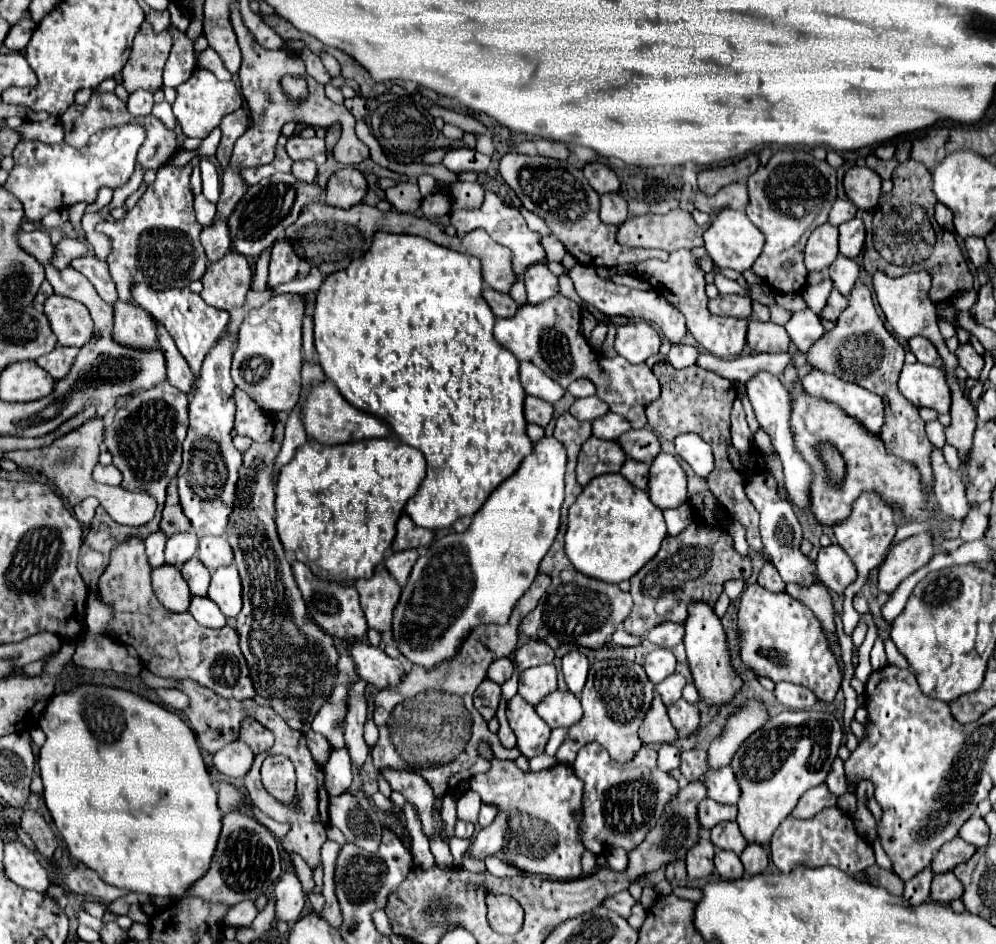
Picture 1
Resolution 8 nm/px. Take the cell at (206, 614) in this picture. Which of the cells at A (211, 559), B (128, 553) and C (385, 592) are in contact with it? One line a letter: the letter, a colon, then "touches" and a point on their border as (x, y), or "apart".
A: apart
B: touches (204, 625)
C: apart

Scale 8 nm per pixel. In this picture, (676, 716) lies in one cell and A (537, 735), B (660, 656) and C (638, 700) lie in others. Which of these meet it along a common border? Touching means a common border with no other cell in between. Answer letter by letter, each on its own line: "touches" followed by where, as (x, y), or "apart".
A: apart
B: apart
C: apart

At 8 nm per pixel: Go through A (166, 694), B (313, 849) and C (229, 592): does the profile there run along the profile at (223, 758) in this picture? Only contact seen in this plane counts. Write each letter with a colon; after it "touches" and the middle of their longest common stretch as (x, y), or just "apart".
A: apart
B: touches (249, 768)
C: apart

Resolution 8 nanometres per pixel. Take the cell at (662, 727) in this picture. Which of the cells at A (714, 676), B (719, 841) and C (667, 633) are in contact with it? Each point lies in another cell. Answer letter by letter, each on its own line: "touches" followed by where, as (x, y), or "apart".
A: apart
B: apart
C: apart

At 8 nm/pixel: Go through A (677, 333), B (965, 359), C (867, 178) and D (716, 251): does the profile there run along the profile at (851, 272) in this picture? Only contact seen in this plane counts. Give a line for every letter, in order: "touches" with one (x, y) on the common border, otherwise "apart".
A: apart
B: apart
C: apart
D: apart

